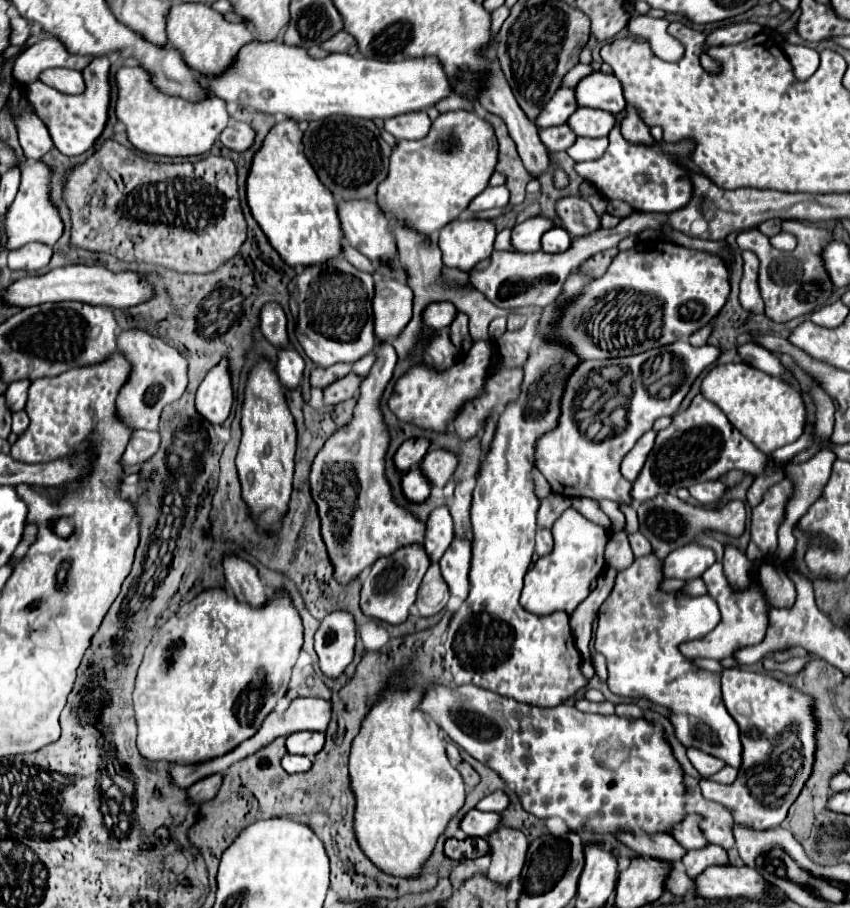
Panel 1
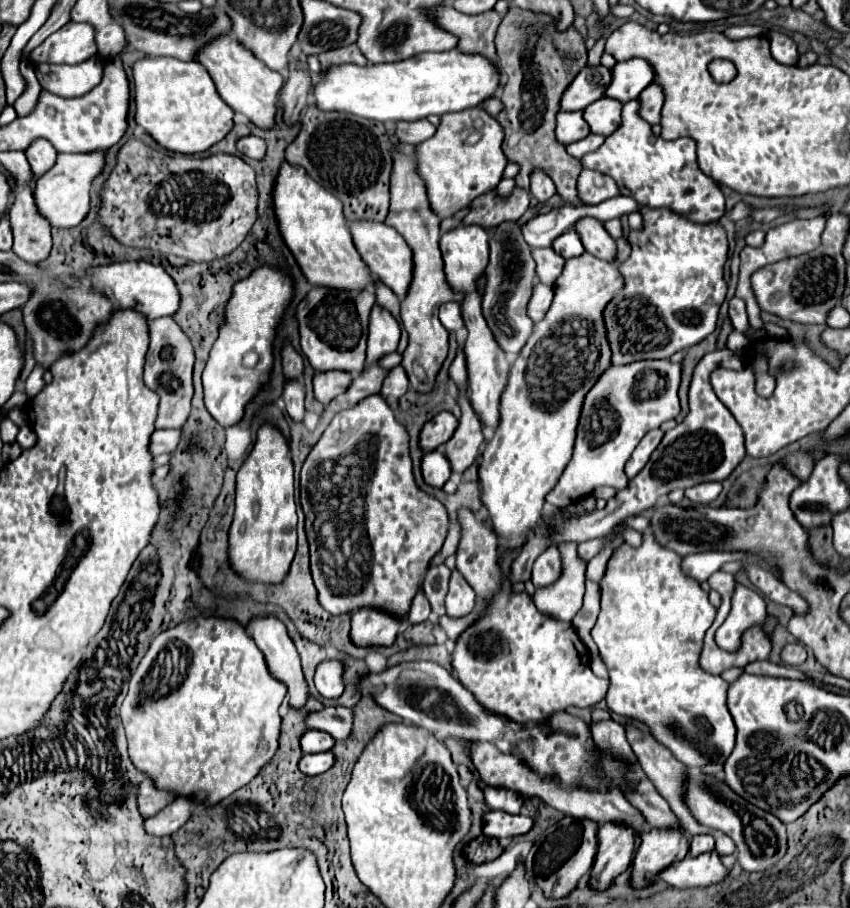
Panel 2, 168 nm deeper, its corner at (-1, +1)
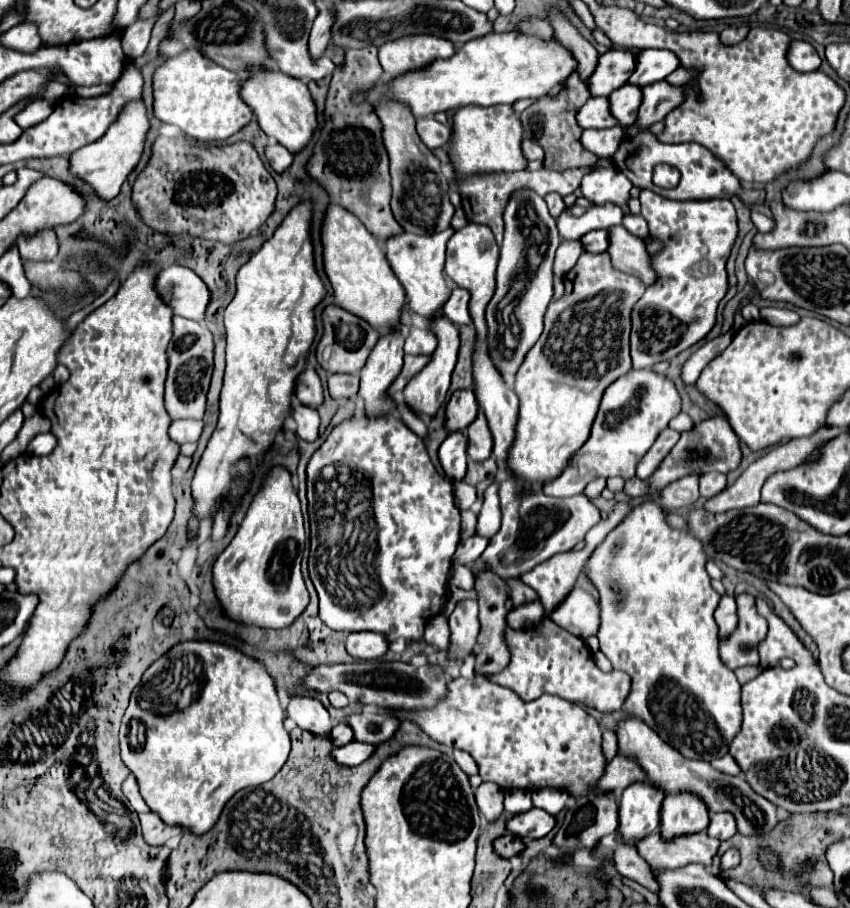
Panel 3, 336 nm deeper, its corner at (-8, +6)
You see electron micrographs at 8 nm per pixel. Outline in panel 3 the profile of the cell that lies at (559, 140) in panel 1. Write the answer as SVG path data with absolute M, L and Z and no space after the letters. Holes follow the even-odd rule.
M591 97L577 113L577 123L583 129L605 129L605 127L615 127L617 119L609 111L607 97Z

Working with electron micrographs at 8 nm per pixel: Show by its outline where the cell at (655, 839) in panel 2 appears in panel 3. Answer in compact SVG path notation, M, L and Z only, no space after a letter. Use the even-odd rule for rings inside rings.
M671 793L663 801L661 833L669 839L673 835L689 835L703 831L709 825L709 809L705 801L691 793Z

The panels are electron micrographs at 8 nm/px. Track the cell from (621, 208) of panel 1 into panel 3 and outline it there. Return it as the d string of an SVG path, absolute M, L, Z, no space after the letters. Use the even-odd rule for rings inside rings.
M581 197L573 207L563 211L561 219L557 219L557 229L563 239L581 239L593 229L609 229L621 224L623 217L622 210L615 204L595 205Z

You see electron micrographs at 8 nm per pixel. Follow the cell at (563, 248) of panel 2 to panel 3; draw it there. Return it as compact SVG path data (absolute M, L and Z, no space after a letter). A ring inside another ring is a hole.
M589 231L581 237L583 249L589 253L603 253L609 247L609 231Z

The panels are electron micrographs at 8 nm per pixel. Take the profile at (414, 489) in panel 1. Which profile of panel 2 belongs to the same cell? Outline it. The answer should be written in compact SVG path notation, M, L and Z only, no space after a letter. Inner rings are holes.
M438 450L424 454L420 470L422 470L424 482L434 486L434 488L442 488L446 484L446 480L450 478L450 474L452 474L446 456L442 452L438 452Z

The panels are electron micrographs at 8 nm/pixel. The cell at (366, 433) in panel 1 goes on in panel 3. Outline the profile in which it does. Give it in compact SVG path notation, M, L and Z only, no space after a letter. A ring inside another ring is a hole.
M363 415L351 417L339 423L325 443L315 451L307 467L307 499L309 499L309 517L311 517L311 553L309 553L309 577L319 595L319 619L333 631L357 633L357 631L373 631L381 633L387 643L403 637L407 643L419 641L423 637L423 627L429 617L435 617L443 611L447 603L447 583L451 571L451 559L459 543L459 509L453 499L453 483L449 477L441 477L433 467L425 443L417 437L403 421L393 415L385 419L365 419Z

